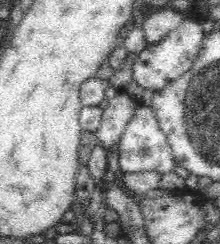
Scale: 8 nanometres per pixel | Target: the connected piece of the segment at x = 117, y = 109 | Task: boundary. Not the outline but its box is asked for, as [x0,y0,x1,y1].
[95,91,141,151]

